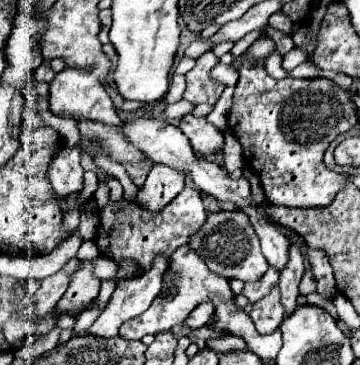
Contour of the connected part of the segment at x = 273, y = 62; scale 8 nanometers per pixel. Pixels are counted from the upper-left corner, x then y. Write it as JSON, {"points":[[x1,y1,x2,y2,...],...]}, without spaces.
{"points":[[273,51,265,58,265,69,267,74,274,79,283,79,288,76,288,72,281,67,282,56]]}

